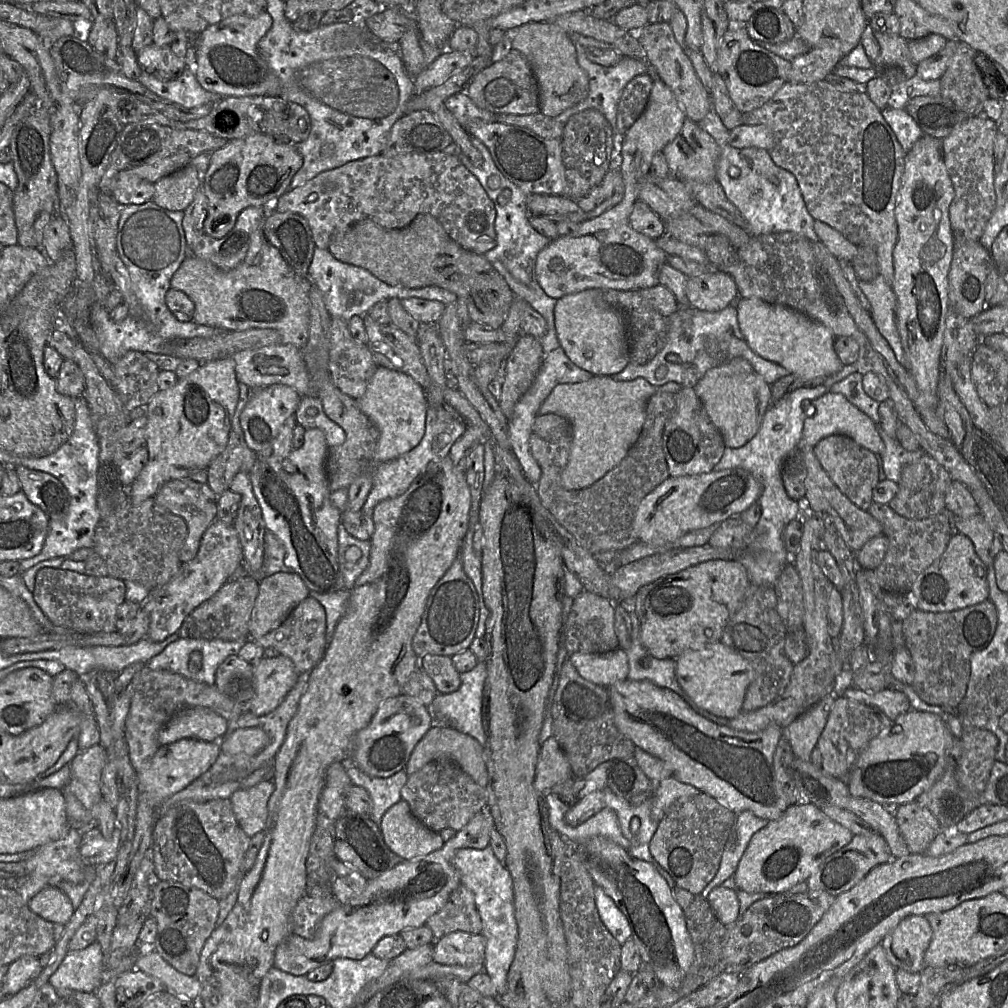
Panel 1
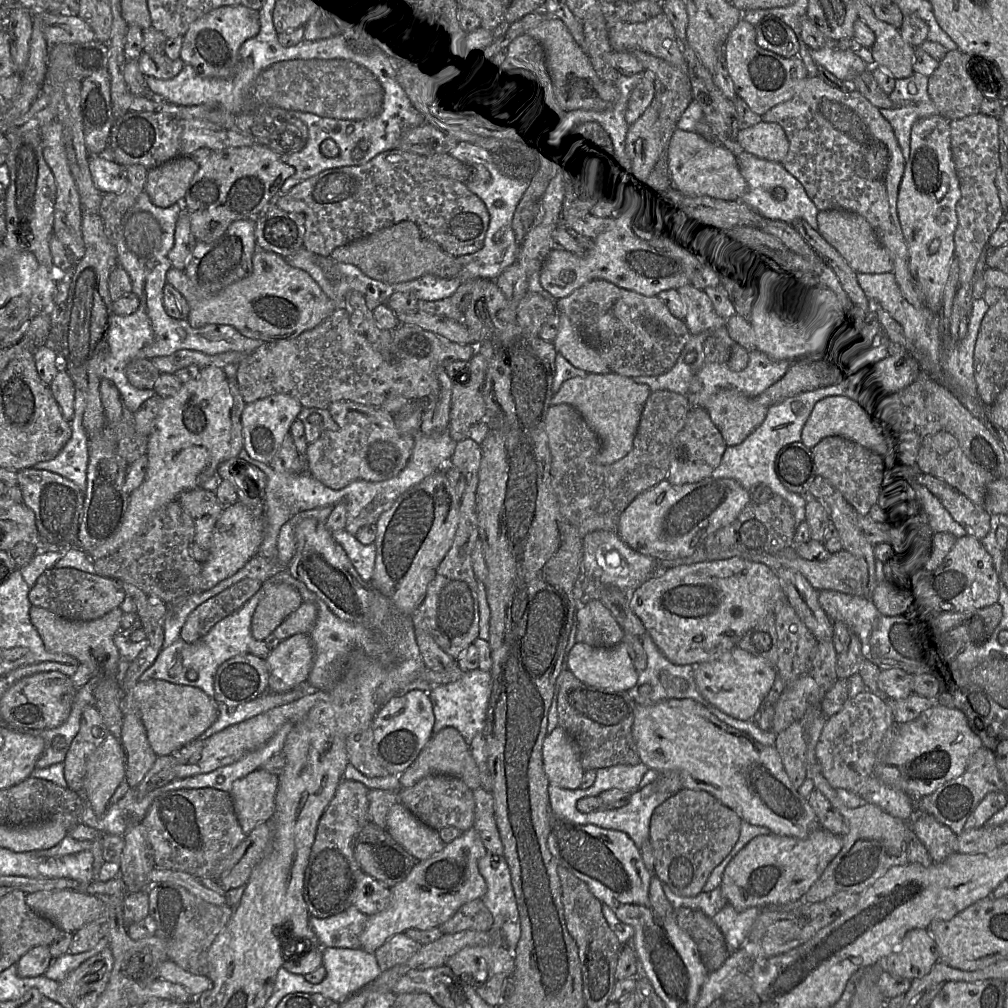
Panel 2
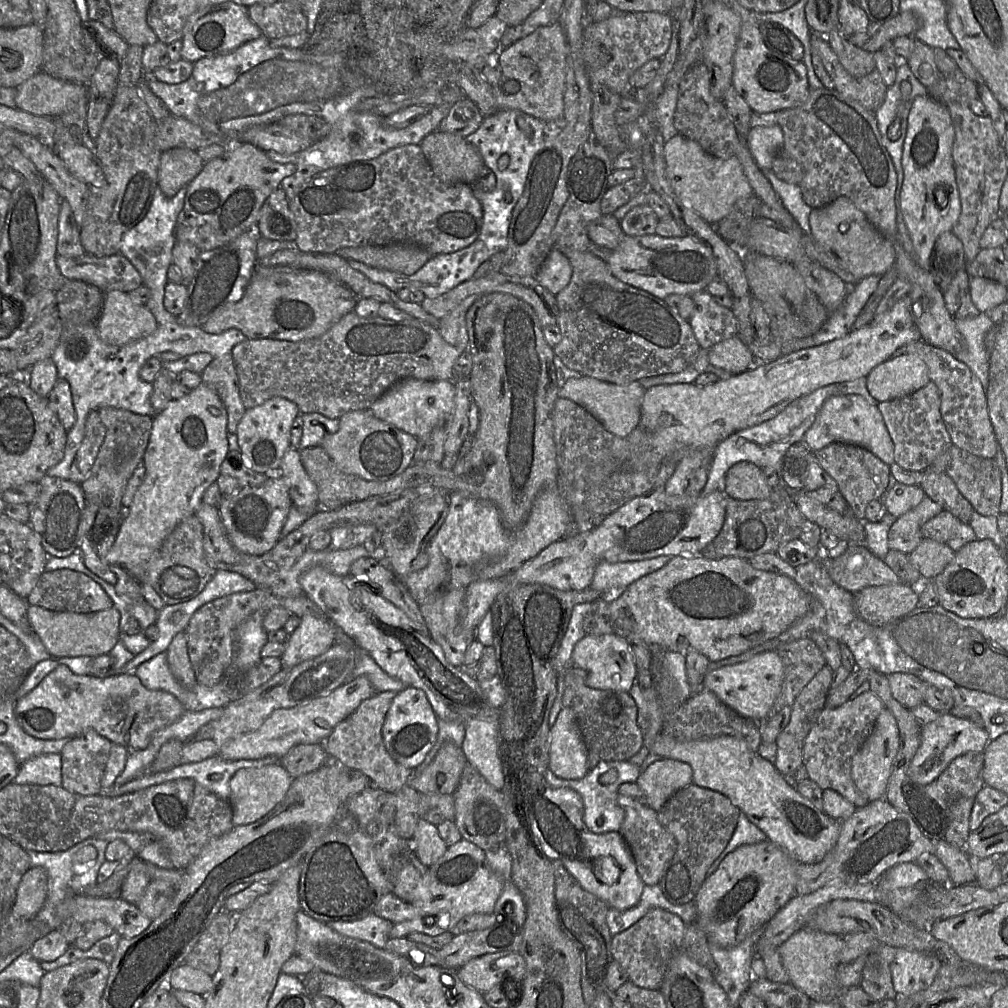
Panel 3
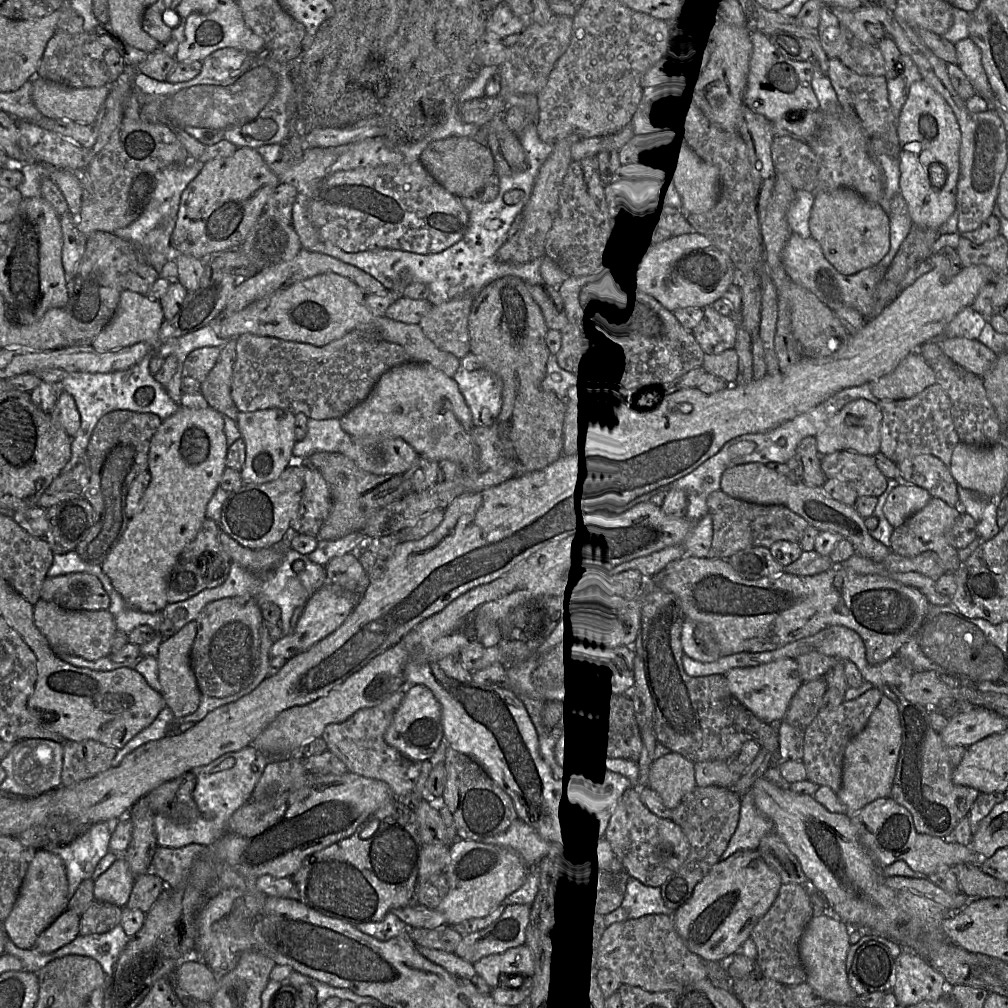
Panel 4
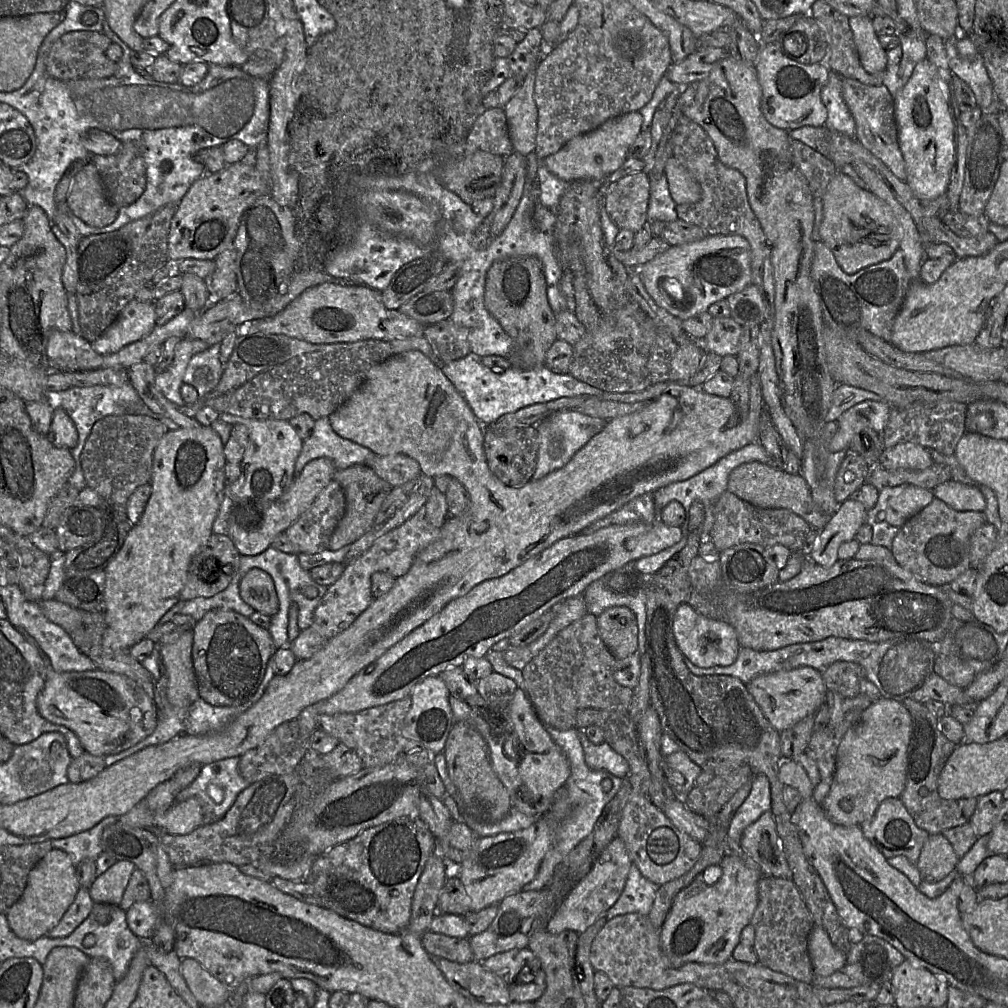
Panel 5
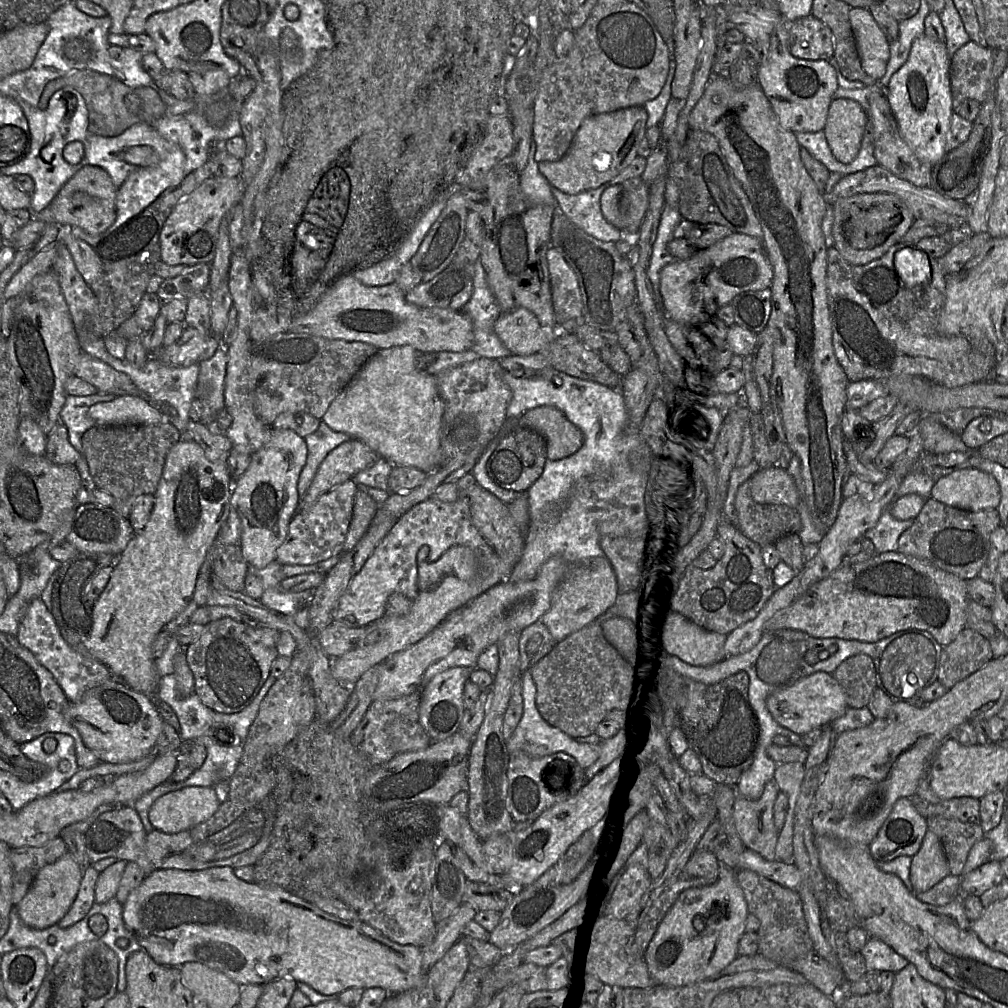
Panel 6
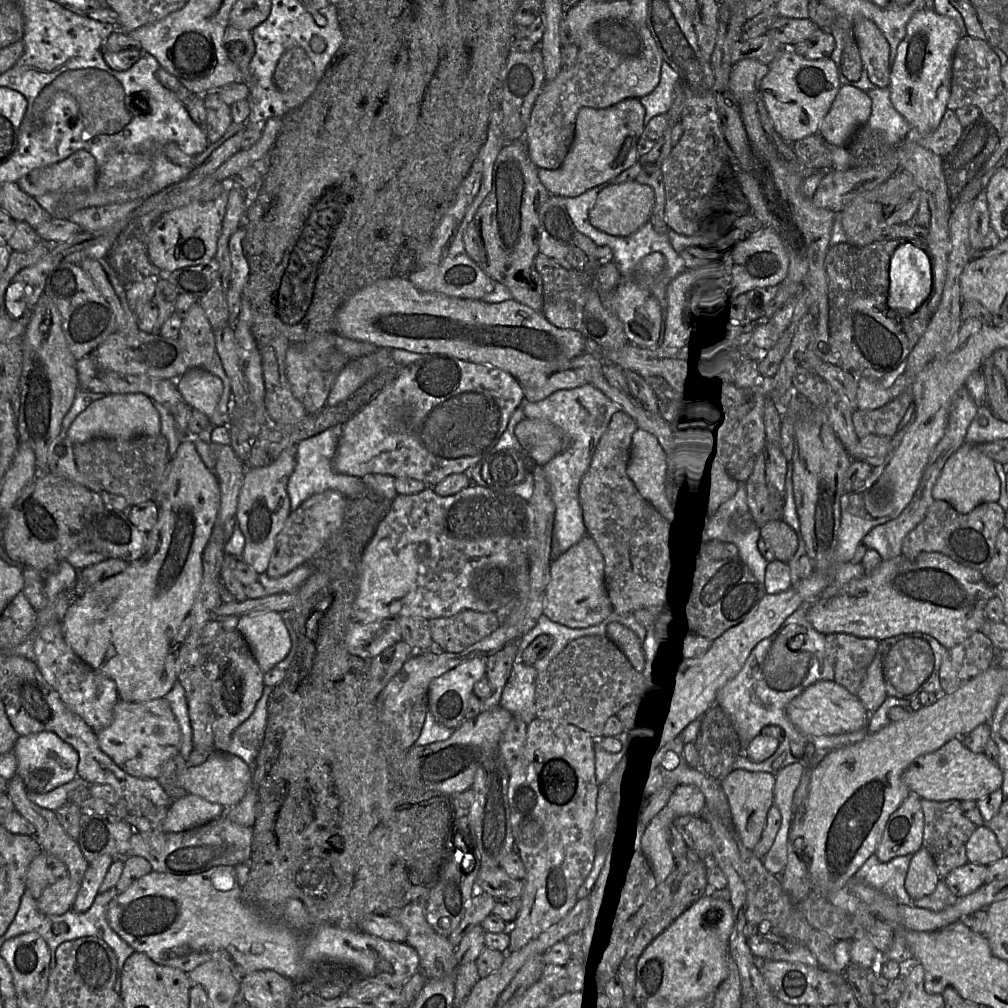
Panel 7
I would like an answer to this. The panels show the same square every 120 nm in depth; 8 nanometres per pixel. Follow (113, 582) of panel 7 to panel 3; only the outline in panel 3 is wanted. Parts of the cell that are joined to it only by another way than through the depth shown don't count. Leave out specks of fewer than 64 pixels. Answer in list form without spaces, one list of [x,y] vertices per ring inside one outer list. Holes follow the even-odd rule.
[[[204,383],[192,389],[188,395],[180,399],[172,399],[162,412],[154,416],[149,443],[143,459],[146,468],[145,478],[136,491],[131,506],[123,509],[122,523],[107,554],[107,560],[110,564],[126,570],[140,584],[144,600],[158,611],[162,610],[166,603],[147,582],[149,561],[174,528],[186,517],[196,514],[196,510],[202,503],[204,492],[218,479],[221,464],[230,451],[227,421],[227,411],[219,395]]]

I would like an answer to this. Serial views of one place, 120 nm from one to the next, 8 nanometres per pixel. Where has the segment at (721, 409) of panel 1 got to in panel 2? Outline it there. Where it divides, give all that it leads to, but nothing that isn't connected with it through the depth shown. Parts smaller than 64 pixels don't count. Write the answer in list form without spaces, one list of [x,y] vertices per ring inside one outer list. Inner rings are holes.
[[[735,389],[718,391],[706,405],[712,422],[719,429],[727,446],[742,443],[766,418],[770,404],[763,404],[758,396],[746,396]]]

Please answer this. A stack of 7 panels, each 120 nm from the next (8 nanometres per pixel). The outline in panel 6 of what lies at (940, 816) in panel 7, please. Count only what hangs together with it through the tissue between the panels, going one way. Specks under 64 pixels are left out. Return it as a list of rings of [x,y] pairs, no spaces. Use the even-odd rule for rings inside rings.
[[[940,816],[929,817],[926,821],[928,831],[935,833],[941,841],[950,874],[961,875],[971,847],[985,835],[982,827]]]

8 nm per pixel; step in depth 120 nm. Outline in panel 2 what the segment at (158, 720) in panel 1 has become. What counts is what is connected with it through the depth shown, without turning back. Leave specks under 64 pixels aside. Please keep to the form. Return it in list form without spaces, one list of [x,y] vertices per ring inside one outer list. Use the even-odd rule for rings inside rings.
[[[133,713],[124,715],[121,743],[126,752],[126,780],[130,788],[137,787],[154,765],[157,755],[151,748],[141,719]]]

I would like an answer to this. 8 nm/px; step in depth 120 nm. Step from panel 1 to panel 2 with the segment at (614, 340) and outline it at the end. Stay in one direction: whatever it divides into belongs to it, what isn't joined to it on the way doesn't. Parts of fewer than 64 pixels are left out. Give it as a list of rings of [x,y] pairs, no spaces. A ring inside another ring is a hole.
[[[558,314],[558,317],[560,327],[556,338],[552,341],[556,352],[587,374],[612,373],[597,351],[584,341],[569,318],[562,314]]]

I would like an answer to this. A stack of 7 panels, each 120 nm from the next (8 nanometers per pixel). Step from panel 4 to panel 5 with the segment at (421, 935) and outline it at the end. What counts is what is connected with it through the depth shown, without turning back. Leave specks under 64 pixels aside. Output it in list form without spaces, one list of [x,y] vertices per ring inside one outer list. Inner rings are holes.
[[[426,931],[421,937],[421,943],[432,958],[445,958],[457,963],[474,961],[469,938],[456,938]]]

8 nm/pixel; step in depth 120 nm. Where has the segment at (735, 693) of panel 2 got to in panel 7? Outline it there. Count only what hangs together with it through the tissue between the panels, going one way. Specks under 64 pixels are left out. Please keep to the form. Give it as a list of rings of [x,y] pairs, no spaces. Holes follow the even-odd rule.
[[[820,680],[807,687],[788,704],[786,714],[794,726],[806,736],[843,734],[866,728],[870,713],[858,696],[851,694],[834,680]]]

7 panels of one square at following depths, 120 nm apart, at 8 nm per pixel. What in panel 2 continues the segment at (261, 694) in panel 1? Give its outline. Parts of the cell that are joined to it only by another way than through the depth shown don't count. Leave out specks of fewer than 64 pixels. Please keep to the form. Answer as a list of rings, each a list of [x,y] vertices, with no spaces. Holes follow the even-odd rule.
[[[295,634],[280,643],[265,658],[269,669],[268,691],[285,693],[307,683],[314,650],[310,634]]]

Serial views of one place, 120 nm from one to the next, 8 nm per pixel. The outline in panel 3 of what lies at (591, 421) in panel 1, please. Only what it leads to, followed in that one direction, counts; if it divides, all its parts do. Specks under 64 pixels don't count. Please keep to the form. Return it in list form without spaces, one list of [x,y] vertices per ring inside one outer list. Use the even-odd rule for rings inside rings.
[[[592,377],[571,378],[558,389],[558,397],[570,399],[592,414],[613,435],[627,437],[641,421],[641,404],[646,389],[639,381],[616,385]]]

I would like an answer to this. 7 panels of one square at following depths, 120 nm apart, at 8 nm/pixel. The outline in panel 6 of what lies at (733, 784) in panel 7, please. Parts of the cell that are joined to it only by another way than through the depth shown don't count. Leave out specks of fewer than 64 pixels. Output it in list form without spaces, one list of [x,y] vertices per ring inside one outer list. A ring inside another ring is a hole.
[[[775,780],[769,781],[758,800],[737,793],[733,815],[739,837],[744,845],[768,861],[775,861],[779,831],[774,824],[774,803],[779,793]]]

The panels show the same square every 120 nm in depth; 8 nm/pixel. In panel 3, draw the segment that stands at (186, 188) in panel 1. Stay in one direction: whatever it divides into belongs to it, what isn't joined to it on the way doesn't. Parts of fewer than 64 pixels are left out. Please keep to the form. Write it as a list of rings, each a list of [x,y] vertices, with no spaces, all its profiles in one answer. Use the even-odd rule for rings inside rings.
[[[171,148],[161,153],[157,186],[168,197],[174,196],[201,172],[203,160],[188,148]]]

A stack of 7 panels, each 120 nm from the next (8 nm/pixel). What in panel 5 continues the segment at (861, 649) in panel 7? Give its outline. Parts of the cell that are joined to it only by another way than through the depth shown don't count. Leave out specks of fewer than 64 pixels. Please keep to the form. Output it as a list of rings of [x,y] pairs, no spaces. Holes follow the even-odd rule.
[[[838,661],[822,671],[822,677],[828,690],[839,693],[844,699],[860,694],[859,684],[866,678],[865,669],[858,663]]]

